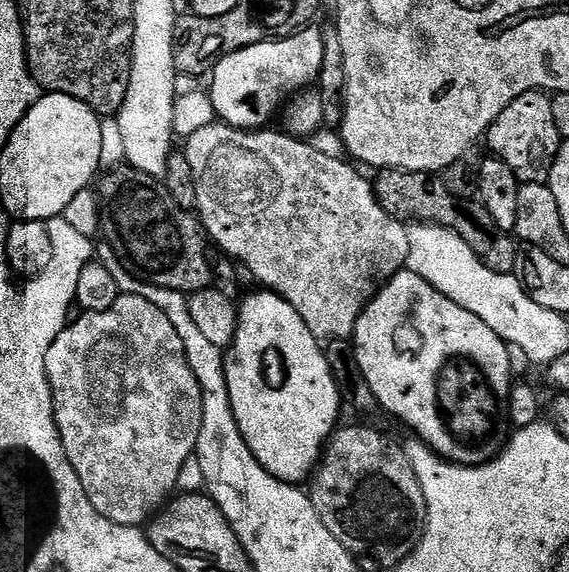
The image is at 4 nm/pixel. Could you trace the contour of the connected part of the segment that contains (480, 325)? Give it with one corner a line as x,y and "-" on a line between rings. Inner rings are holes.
404,269
397,272
359,314
353,342
357,365
361,365
361,373
365,373
365,381
369,381
369,389
373,389
380,408
408,423
419,434
416,436
442,459
476,467
494,459
503,450
509,435
499,431
499,426
505,423
507,399
513,386
512,352
481,317
469,313
469,309
461,309
450,295
441,294
429,281

